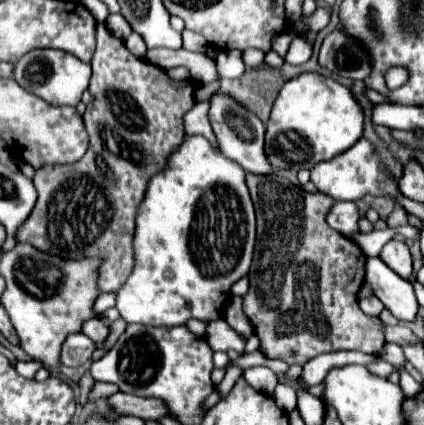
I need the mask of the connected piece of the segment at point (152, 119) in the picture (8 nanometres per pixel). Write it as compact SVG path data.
M97 23L92 79L88 85L92 101L84 113L90 147L86 155L72 165L44 165L36 171L34 187L38 191L38 201L28 221L20 227L18 241L30 243L46 253L52 251L56 257L104 257L104 265L100 267L100 289L118 291L134 269L132 239L136 227L136 211L144 201L148 181L166 167L168 157L182 145L186 137L182 117L196 105L196 87L198 83L194 79L172 79L164 69L148 65L148 61L140 57L134 57L126 49L124 41L114 37L105 23Z

